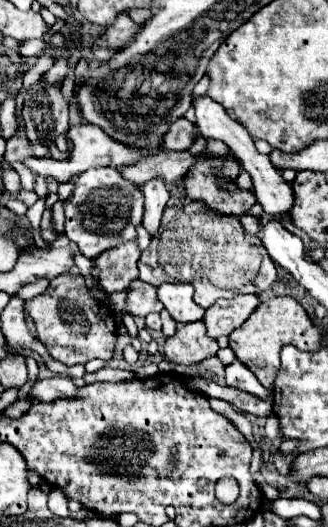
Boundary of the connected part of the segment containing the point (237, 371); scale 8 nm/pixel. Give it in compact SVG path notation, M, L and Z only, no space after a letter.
M234 360L230 366L226 366L226 384L232 388L238 388L242 392L254 394L258 398L270 398L272 392L268 388L264 388L258 378L254 378L254 374L240 362Z

